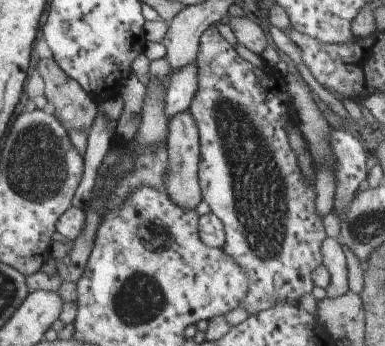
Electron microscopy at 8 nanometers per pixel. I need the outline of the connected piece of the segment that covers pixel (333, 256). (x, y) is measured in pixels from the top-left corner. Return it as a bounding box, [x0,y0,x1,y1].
[321,237,348,298]

